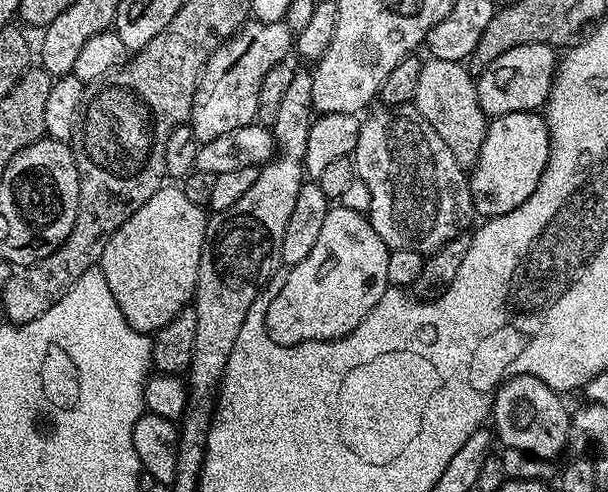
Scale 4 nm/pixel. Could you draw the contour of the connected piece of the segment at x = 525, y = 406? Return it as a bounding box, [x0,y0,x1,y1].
[492,375,571,457]

